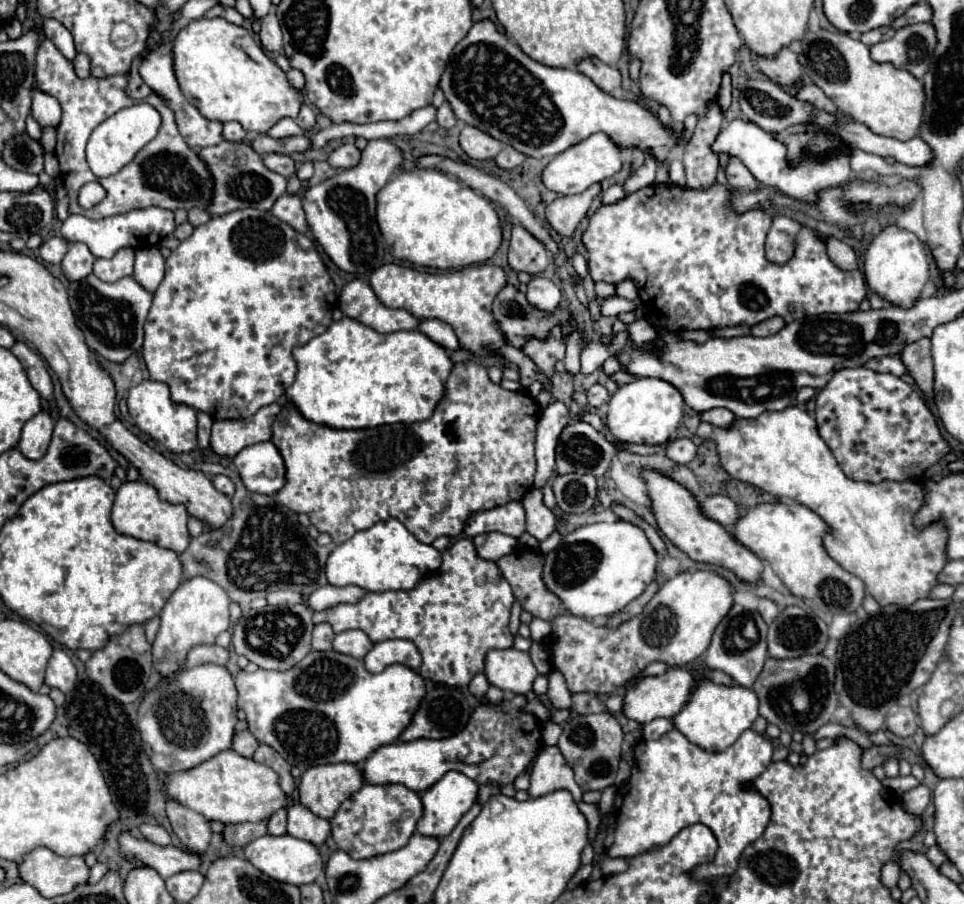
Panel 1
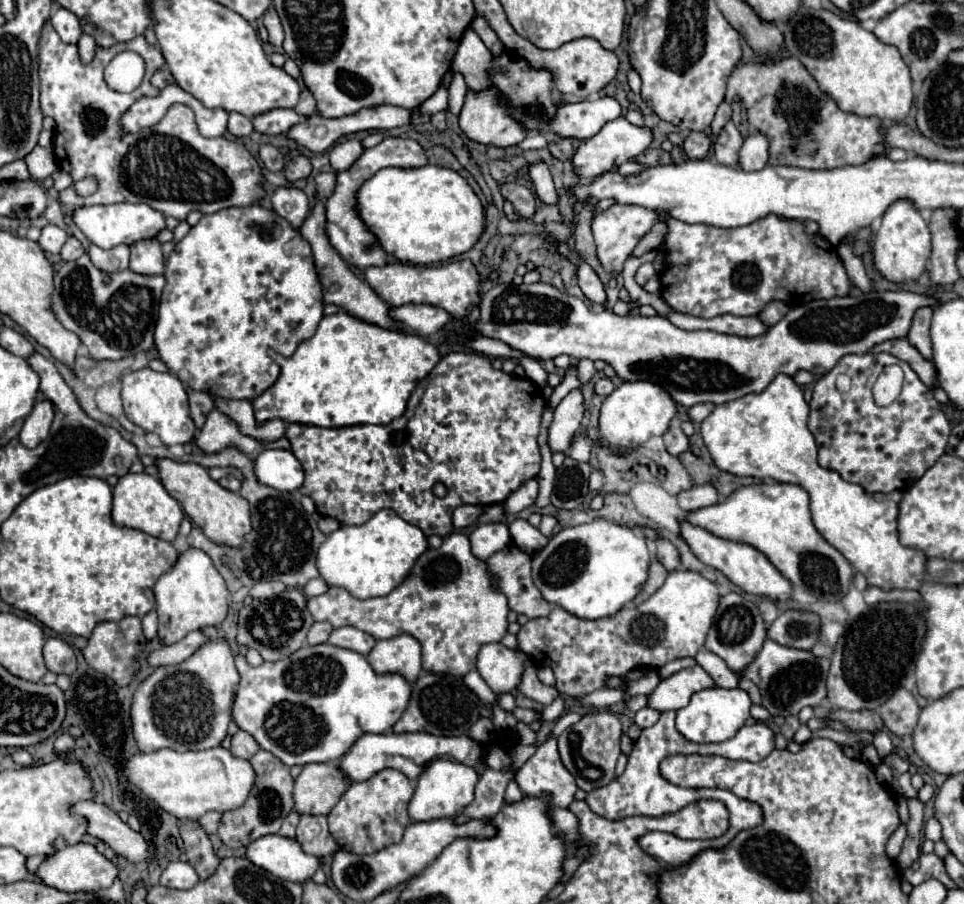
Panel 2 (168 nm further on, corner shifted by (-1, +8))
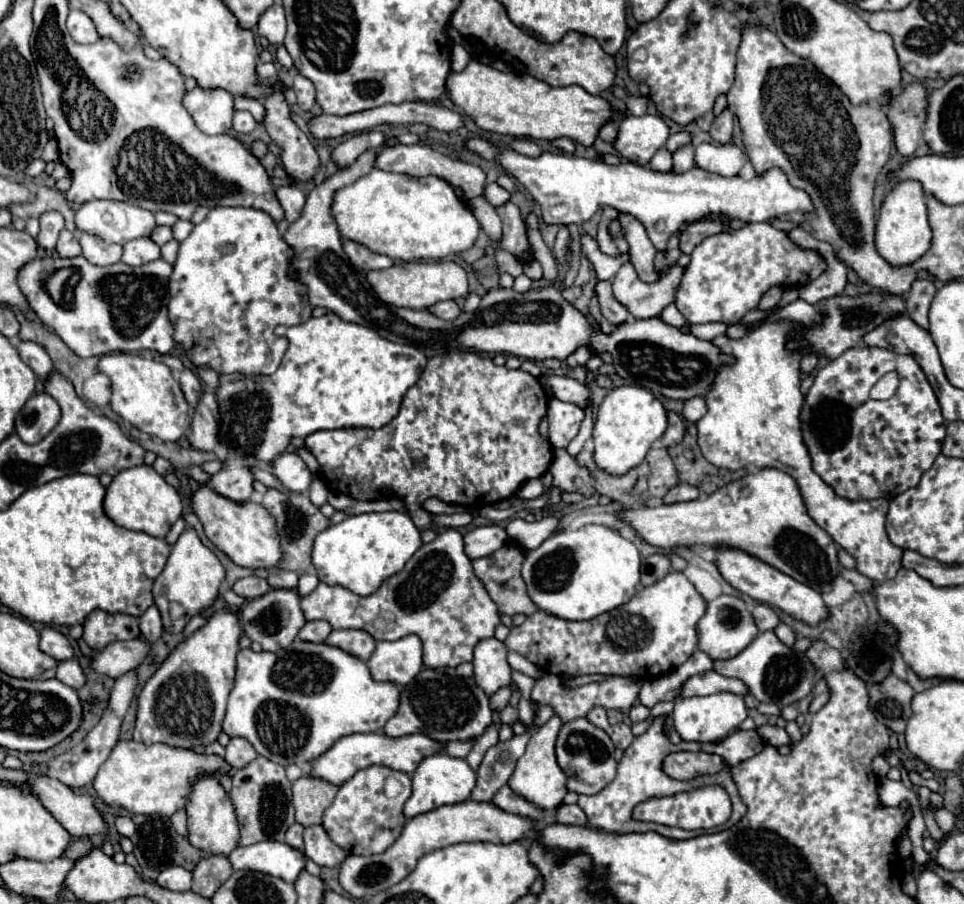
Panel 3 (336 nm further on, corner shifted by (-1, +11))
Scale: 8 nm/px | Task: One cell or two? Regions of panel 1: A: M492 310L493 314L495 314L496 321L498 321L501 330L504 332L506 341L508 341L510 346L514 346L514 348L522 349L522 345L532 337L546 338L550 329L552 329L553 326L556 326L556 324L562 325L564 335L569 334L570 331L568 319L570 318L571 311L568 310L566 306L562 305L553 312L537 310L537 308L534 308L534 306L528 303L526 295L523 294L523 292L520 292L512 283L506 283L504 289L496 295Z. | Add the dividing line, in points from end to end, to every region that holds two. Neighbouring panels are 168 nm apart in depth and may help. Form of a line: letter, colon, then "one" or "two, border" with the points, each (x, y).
A: one

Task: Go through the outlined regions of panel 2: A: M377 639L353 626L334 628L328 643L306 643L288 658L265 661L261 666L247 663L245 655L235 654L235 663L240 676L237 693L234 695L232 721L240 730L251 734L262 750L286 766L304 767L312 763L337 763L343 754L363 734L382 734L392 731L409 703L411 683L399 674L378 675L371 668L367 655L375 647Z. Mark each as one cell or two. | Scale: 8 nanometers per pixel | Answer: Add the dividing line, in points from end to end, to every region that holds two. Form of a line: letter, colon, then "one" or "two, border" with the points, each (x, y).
A: two, border (327, 643), (352, 649), (366, 656)

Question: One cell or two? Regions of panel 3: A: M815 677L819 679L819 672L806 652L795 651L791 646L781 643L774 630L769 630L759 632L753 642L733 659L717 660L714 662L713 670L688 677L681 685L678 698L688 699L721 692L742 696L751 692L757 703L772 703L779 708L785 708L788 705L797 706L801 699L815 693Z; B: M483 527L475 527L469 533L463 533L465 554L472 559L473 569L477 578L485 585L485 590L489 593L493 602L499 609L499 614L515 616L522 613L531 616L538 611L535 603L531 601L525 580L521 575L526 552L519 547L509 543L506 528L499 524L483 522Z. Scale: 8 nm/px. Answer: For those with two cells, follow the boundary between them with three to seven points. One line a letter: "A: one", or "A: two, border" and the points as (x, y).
A: two, border (713, 670), (725, 676), (738, 678), (748, 691)
B: two, border (508, 543), (505, 543), (490, 554), (472, 560)

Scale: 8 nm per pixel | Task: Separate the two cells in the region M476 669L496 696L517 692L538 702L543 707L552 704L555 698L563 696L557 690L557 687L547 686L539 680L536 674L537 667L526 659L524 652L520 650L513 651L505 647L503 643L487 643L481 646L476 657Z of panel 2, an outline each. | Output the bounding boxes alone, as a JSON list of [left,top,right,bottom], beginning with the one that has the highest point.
[[476,643,525,696],[515,659,563,707]]

